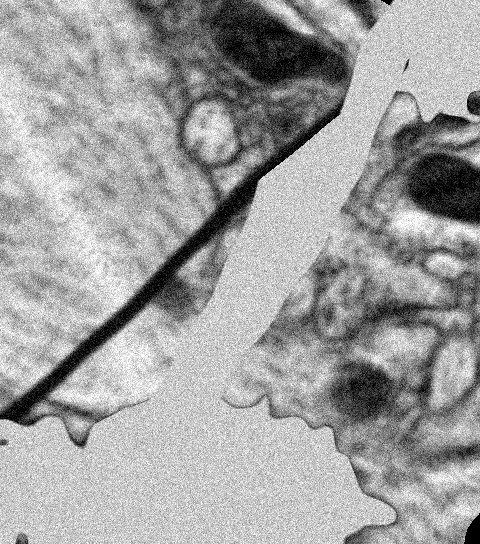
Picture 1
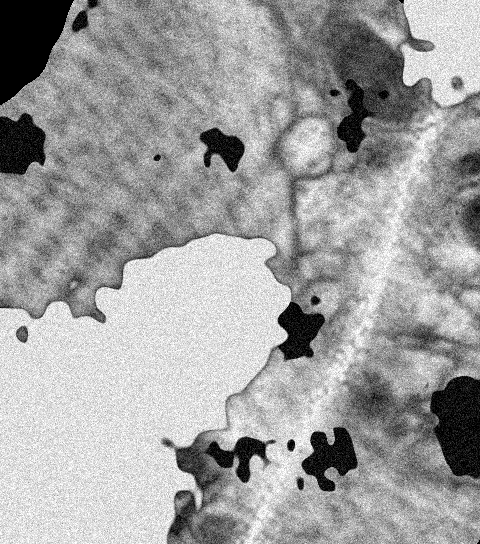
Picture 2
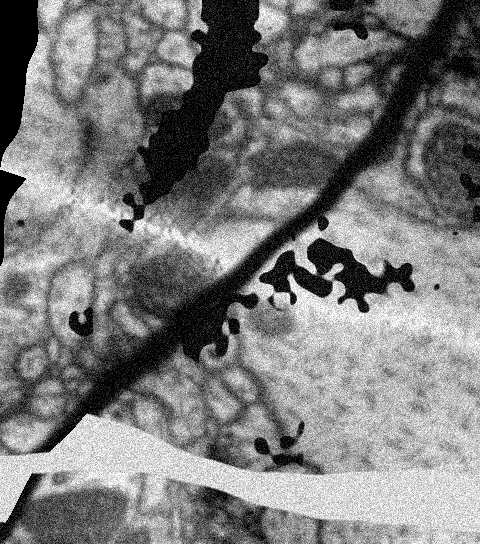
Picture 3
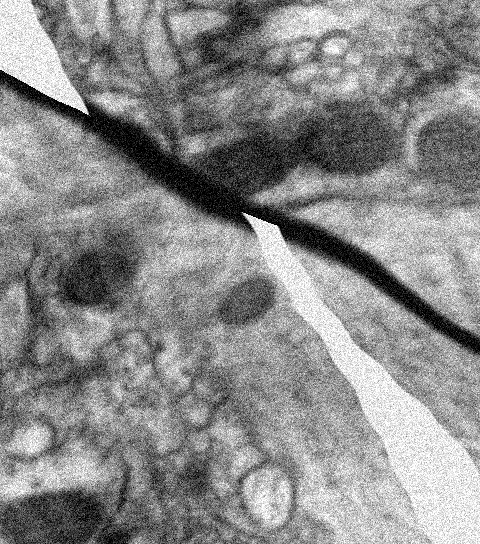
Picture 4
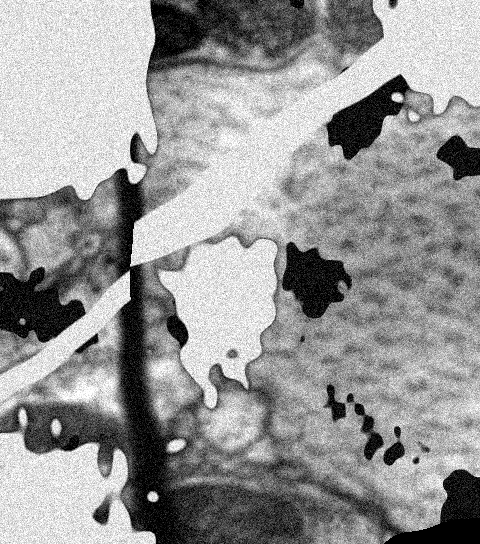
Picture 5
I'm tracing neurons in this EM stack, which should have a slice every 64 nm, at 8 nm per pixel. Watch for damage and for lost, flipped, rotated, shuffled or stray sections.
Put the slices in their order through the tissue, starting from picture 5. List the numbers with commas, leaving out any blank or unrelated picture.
5, 2, 1, 4, 3

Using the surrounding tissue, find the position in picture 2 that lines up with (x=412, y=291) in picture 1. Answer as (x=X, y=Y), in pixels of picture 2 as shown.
(x=440, y=321)

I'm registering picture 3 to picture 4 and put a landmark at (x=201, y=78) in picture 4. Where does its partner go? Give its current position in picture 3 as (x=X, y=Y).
(x=272, y=74)

